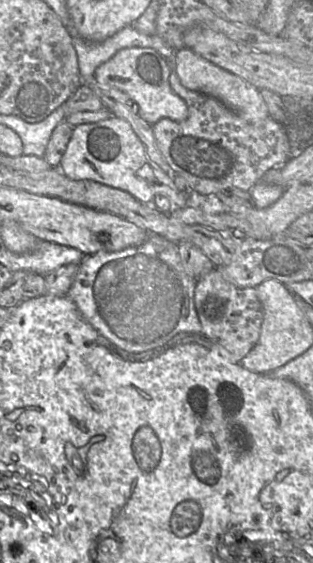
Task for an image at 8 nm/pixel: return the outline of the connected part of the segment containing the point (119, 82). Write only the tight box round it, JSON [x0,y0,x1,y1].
[94,47,188,126]

